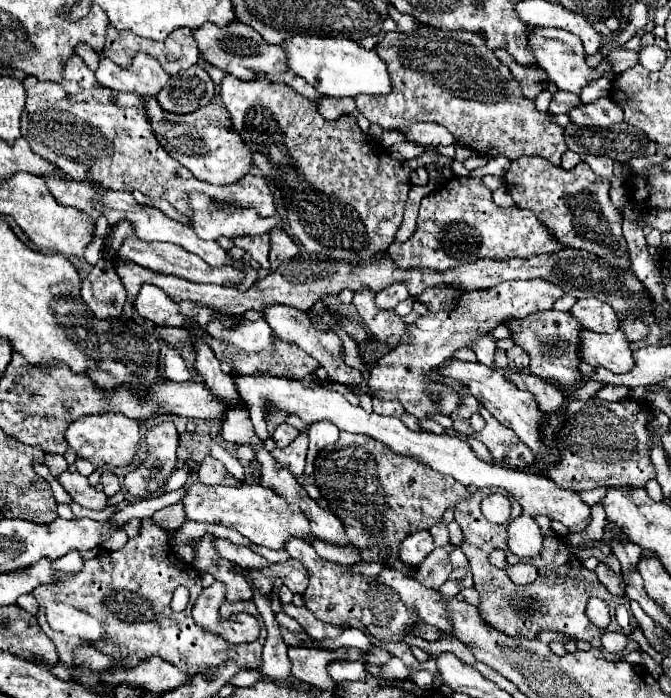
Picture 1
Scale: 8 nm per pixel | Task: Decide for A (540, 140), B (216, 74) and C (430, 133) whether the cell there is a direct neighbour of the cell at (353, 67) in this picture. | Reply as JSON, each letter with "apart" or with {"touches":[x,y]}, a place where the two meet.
{"A":{"touches":[388,74]},"B":"apart","C":"apart"}

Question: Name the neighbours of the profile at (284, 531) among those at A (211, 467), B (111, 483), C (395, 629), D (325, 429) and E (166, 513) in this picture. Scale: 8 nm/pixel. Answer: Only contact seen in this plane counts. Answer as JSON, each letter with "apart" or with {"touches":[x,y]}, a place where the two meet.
{"A":{"touches":[219,484]},"B":"apart","C":{"touches":[297,537]},"D":"apart","E":{"touches":[183,510]}}

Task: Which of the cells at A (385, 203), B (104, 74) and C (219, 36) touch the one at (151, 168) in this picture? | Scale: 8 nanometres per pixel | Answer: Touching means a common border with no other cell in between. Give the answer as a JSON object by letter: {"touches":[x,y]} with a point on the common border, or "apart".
{"A":{"touches":[265,179]},"B":{"touches":[113,88]},"C":"apart"}

